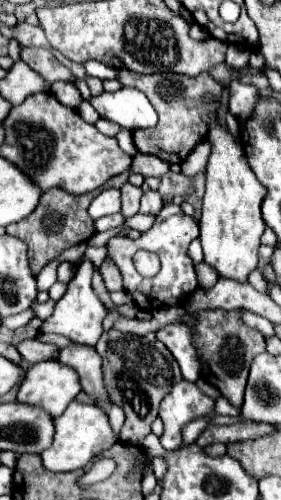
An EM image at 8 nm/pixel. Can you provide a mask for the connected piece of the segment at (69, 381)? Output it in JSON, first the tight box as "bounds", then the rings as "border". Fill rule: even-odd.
{"bounds":[18,360,82,418],"border":[[[44,360],[30,366],[26,372],[18,390],[18,400],[26,404],[42,404],[42,408],[56,418],[80,390],[82,386],[76,370],[58,360]]]}

